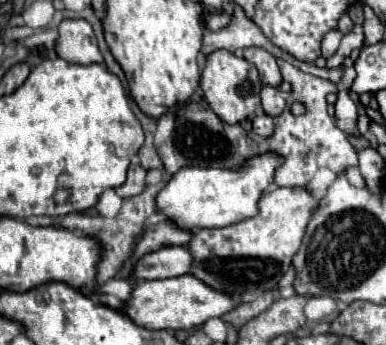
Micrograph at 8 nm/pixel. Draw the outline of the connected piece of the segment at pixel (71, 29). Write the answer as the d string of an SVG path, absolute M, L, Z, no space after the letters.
M65 19L59 25L57 55L75 65L103 63L95 33L85 19Z

